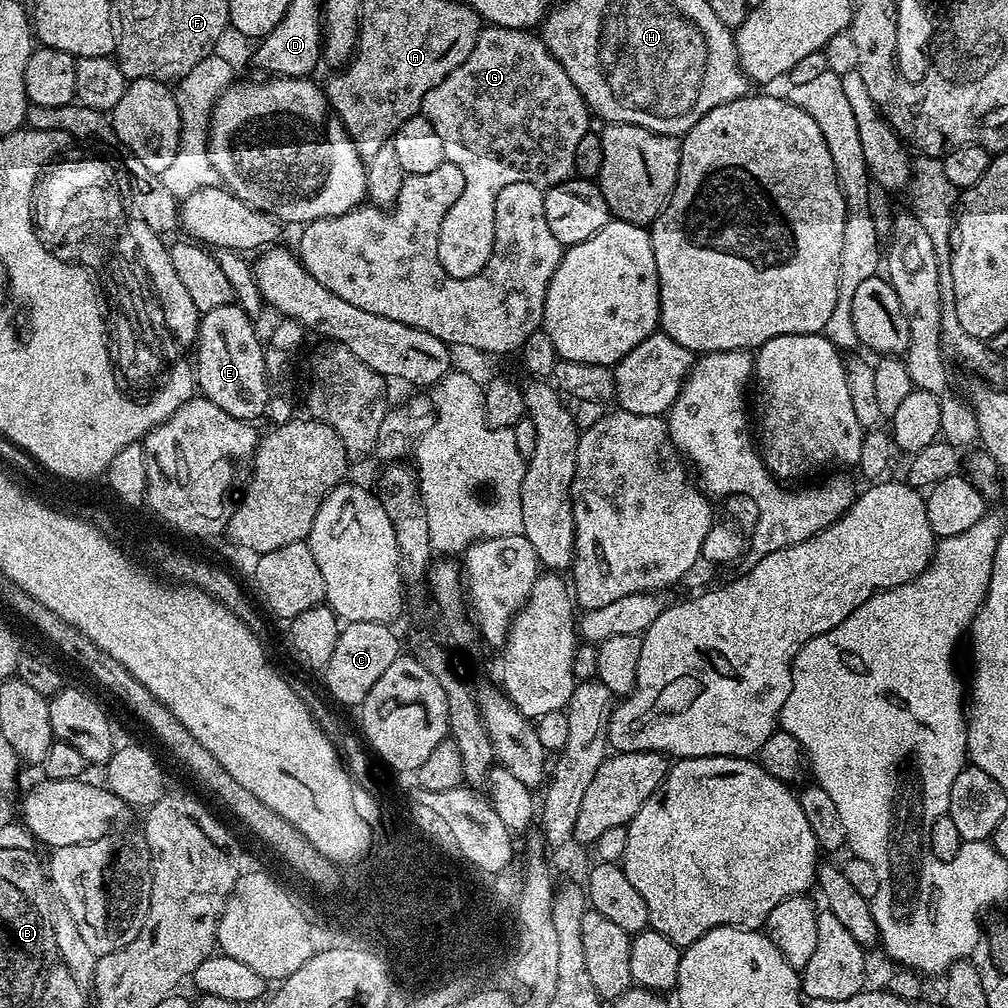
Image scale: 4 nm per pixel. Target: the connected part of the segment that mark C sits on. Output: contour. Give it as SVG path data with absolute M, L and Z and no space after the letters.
M378 622L345 623L340 630L338 646L334 646L334 654L330 654L330 662L322 670L324 684L328 692L340 704L358 706L370 694L374 682L386 674L390 662L401 655L400 640L392 633L387 624Z

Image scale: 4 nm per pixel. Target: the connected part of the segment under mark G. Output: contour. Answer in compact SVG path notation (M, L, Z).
M484 26L478 42L474 42L474 50L470 50L470 58L422 98L420 112L439 135L445 161L458 166L464 179L462 198L446 210L442 230L438 230L438 262L442 262L442 270L450 278L474 278L484 269L480 256L482 244L474 232L491 231L498 194L514 182L530 182L545 189L569 179L573 175L574 150L590 130L590 109L574 82L570 82L570 74L548 53L535 31Z

